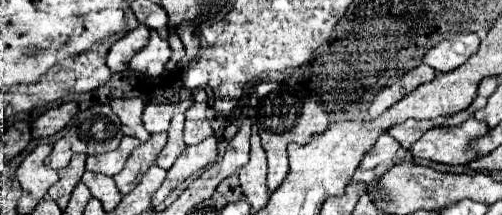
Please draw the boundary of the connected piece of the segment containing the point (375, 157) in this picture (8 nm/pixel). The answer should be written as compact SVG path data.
M388 133L380 135L378 141L376 141L376 147L372 147L372 149L364 155L360 169L366 171L366 169L374 169L374 167L378 167L378 165L382 165L382 163L388 163L390 159L394 159L394 155L396 155L398 149L400 149L400 143L398 143L394 137L390 137Z

